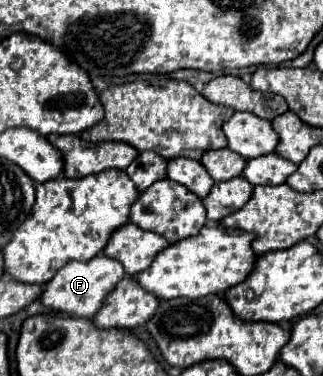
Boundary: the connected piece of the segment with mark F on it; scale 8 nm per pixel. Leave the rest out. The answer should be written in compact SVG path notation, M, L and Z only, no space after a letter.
M96 255L88 263L68 263L42 287L40 303L64 315L92 317L96 309L100 309L106 293L110 293L122 277L124 267L120 265L120 261L104 255Z

